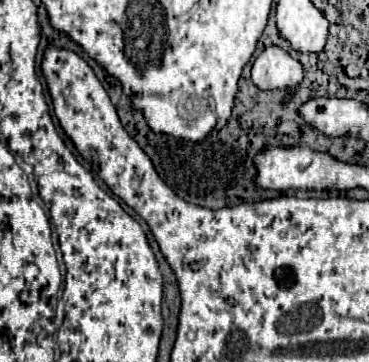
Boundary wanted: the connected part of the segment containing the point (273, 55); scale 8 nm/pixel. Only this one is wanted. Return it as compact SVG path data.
M276 46L266 48L252 64L252 82L258 90L284 90L292 96L302 78L300 62Z

